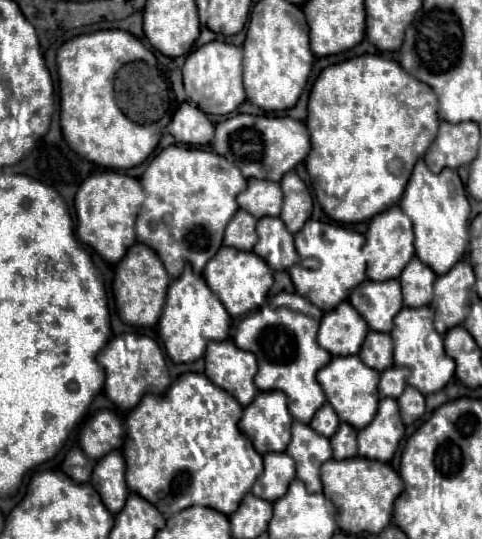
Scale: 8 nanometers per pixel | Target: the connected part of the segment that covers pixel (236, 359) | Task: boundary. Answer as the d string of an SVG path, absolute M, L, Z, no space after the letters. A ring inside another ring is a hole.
M231 339L215 341L205 351L205 375L243 407L257 395L253 377L257 373L257 359L251 351L239 349Z

